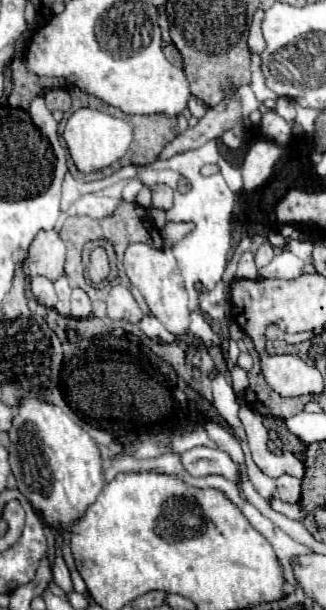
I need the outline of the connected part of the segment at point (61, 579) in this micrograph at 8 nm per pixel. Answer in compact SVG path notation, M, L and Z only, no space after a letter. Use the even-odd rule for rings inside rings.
M61 549L55 550L54 583L60 585L66 593L72 591L72 579L66 566Z

